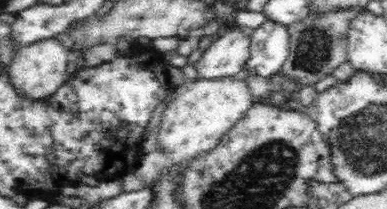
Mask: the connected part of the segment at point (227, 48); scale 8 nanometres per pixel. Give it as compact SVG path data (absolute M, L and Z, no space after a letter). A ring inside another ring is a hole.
M236 24L228 28L224 36L213 38L212 44L195 63L199 78L210 80L240 76L250 58L252 32Z

